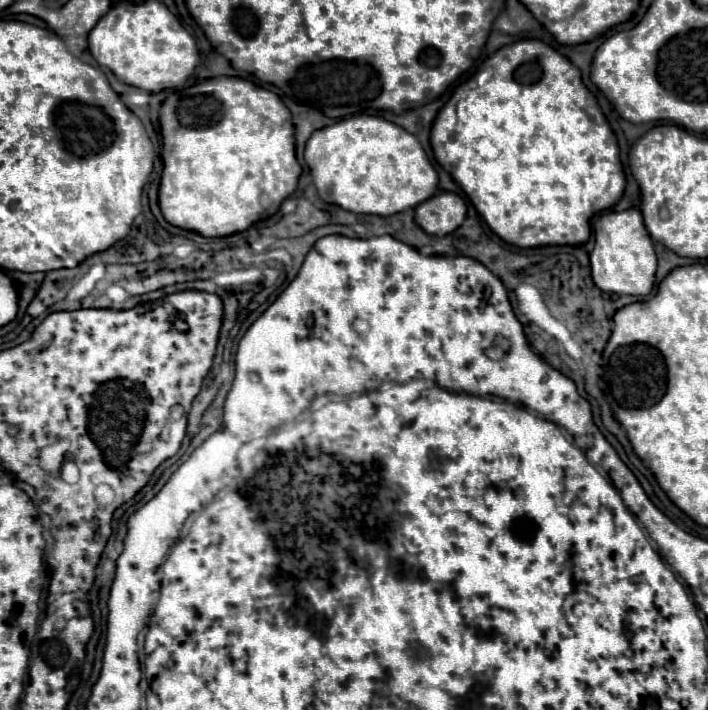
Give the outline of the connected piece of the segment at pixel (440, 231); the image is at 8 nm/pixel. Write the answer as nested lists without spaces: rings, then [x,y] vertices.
[[[441,192],[415,208],[415,222],[435,236],[447,236],[457,230],[467,216],[465,200],[453,192]]]

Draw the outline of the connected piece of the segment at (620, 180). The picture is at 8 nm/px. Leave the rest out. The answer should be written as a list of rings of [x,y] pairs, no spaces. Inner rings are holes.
[[[519,40],[509,46],[499,48],[469,82],[461,84],[455,90],[455,94],[451,96],[451,100],[443,106],[443,110],[435,118],[435,124],[431,130],[431,146],[433,146],[435,160],[455,178],[455,182],[459,182],[459,186],[465,190],[465,194],[469,196],[469,200],[473,202],[477,212],[489,224],[489,228],[505,242],[523,246],[523,248],[543,246],[543,244],[569,244],[569,246],[585,244],[591,236],[591,224],[589,224],[591,218],[601,210],[613,208],[625,190],[625,174],[623,174],[623,166],[619,160],[617,138],[611,132],[611,128],[605,124],[605,118],[603,118],[601,110],[597,108],[595,98],[583,86],[579,68],[573,66],[567,58],[559,56],[551,46],[547,46],[541,40]]]

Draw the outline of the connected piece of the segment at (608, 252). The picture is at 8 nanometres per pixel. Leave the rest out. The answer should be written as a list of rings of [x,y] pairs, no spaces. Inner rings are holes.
[[[629,208],[623,212],[605,212],[595,220],[595,248],[591,252],[591,276],[595,284],[609,294],[645,296],[653,290],[657,256],[647,236],[641,210]]]

